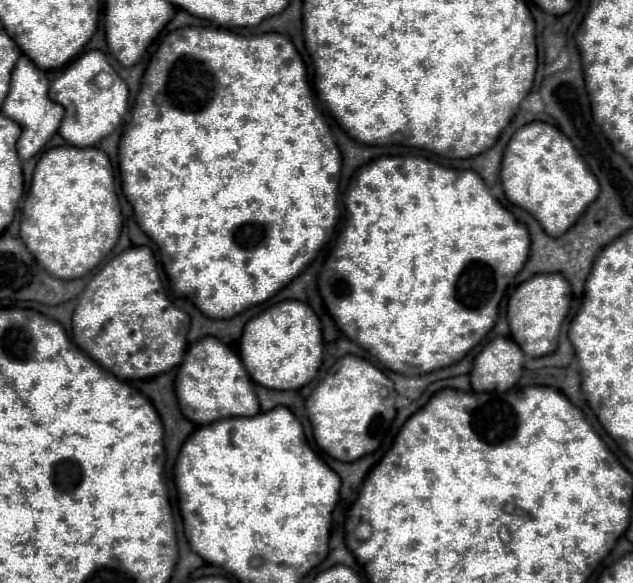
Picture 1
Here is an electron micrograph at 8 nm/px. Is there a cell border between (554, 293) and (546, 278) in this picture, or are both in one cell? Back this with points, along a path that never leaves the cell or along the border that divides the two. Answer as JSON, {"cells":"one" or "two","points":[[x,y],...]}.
{"cells":"one","points":[[555,286]]}

